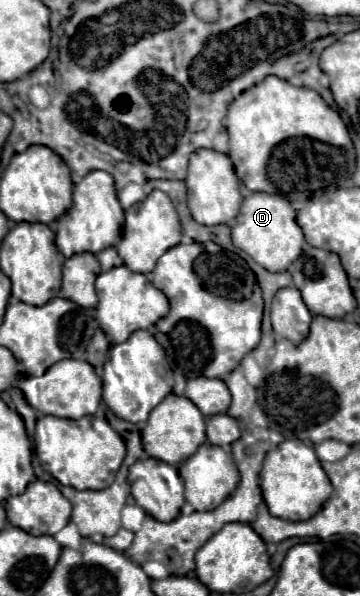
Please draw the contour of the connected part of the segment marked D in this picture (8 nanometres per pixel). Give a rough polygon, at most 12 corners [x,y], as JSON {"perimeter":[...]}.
{"perimeter":[[252,193],[232,243],[276,273],[300,257],[304,233],[282,195]]}

